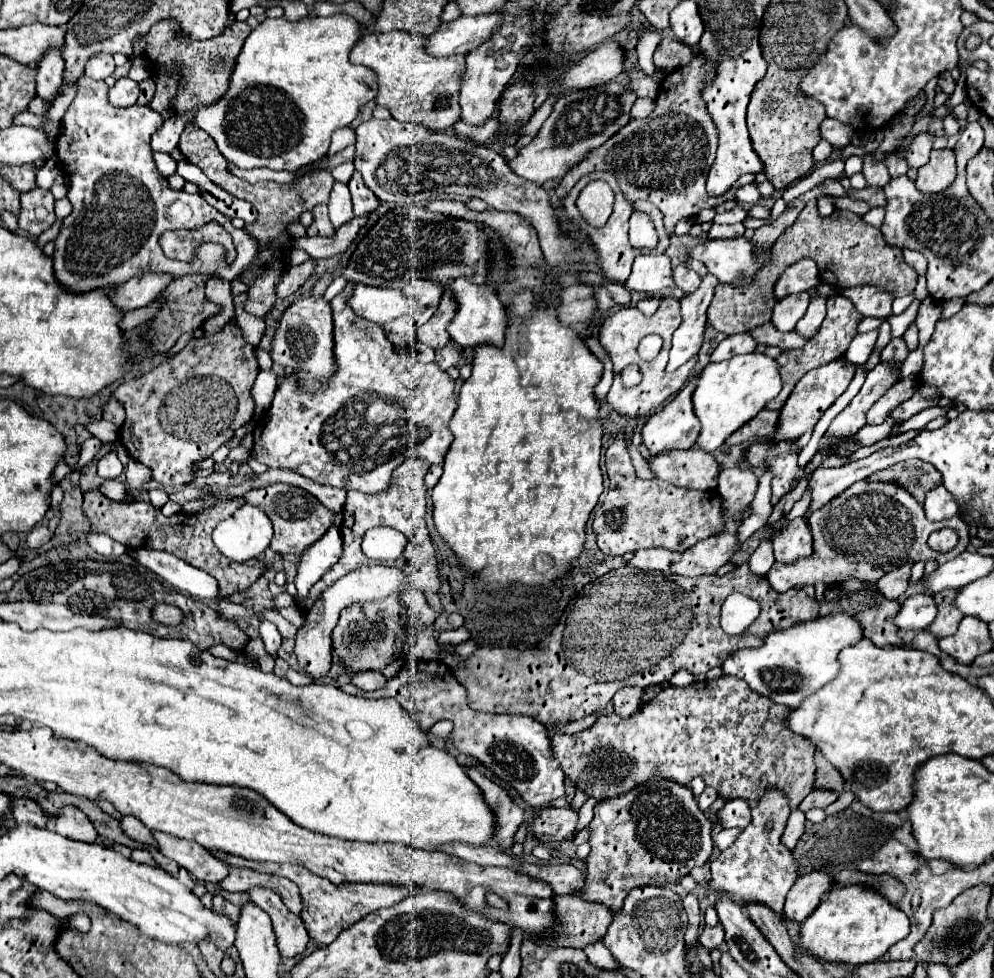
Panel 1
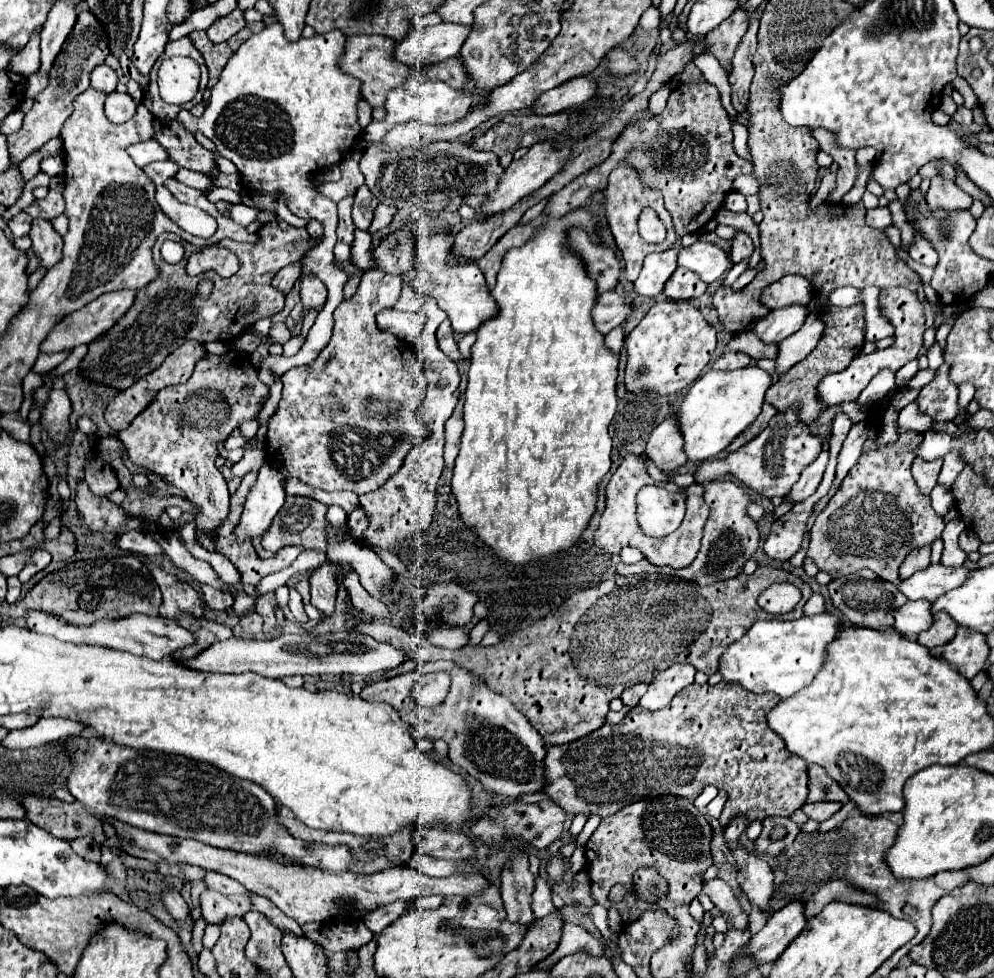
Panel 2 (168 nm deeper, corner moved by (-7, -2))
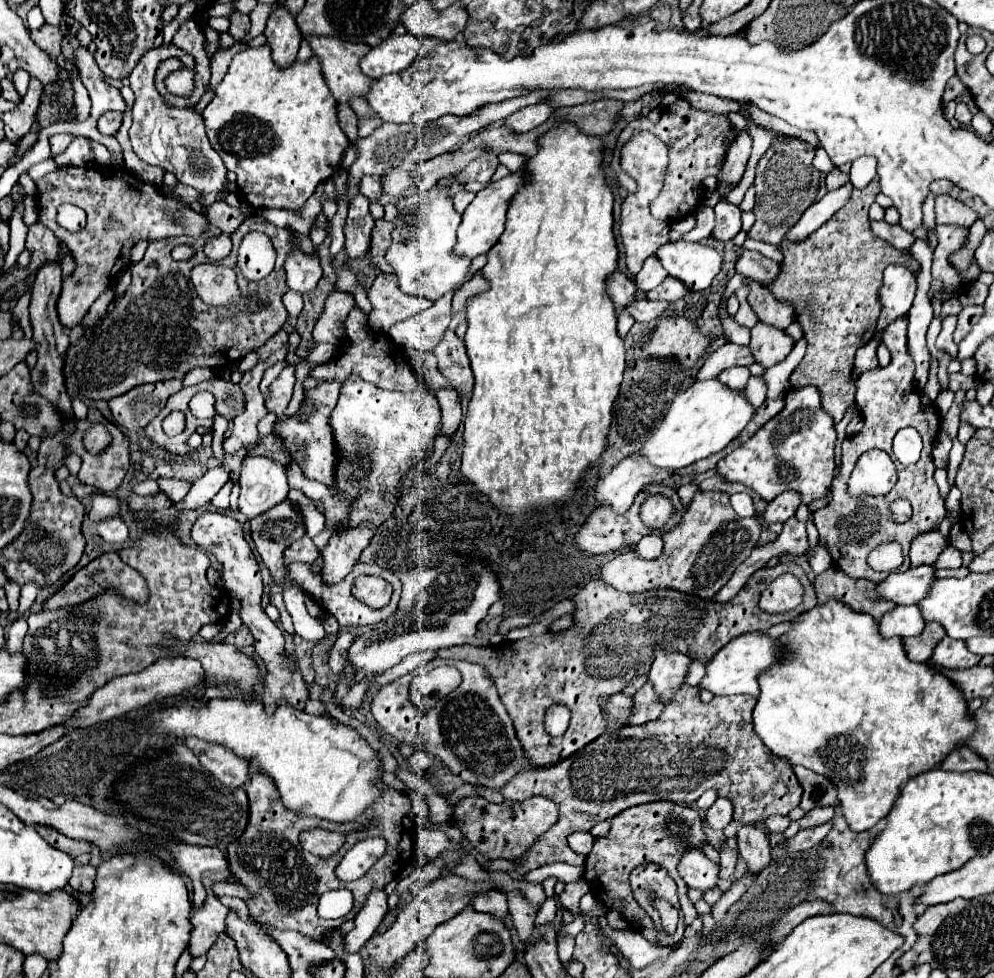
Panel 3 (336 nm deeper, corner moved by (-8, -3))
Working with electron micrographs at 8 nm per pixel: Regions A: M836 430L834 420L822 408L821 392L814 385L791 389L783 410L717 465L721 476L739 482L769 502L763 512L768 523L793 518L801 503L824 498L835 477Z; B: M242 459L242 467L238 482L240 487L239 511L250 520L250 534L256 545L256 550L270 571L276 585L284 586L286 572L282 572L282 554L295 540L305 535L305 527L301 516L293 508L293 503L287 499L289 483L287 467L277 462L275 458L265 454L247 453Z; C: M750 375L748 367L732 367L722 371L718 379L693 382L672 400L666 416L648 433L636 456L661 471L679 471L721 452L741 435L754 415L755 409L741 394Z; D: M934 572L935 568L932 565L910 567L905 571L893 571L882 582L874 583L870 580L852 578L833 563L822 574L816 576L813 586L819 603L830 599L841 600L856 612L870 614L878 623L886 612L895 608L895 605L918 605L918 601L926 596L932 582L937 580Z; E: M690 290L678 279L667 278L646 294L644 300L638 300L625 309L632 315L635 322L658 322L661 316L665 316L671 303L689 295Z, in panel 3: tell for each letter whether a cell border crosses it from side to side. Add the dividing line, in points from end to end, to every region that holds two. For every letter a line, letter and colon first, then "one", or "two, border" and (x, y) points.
A: two, border (801, 502), (792, 490), (786, 490), (778, 494), (769, 503)
B: two, border (286, 499), (275, 503), (249, 519)
C: two, border (717, 379), (730, 389), (740, 392)
D: two, border (877, 583), (874, 588), (877, 597), (895, 604)
E: two, border (646, 299), (664, 300), (669, 304)

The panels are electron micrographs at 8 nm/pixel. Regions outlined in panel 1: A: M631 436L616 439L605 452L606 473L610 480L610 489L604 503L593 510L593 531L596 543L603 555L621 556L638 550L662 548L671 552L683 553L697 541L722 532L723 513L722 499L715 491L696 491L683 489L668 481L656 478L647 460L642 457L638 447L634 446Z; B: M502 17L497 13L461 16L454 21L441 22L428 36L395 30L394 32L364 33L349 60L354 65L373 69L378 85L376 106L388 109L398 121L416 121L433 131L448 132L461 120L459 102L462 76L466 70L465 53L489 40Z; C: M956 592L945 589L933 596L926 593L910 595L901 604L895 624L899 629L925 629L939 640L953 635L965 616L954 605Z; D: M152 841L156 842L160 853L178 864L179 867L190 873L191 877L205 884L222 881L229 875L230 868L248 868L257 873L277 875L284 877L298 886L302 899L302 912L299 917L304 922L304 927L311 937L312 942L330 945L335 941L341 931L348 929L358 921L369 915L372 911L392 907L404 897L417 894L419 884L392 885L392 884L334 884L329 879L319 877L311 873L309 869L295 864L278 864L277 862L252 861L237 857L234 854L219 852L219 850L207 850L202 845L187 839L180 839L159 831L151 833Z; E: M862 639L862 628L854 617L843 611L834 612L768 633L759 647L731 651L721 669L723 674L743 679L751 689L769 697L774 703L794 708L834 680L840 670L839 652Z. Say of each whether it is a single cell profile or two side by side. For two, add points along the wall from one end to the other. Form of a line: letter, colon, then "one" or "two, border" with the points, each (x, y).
A: two, border (625, 438), (625, 445), (634, 472), (640, 478), (655, 478)
B: two, border (426, 36), (423, 48), (432, 56), (464, 54)
C: two, border (933, 596), (936, 614), (927, 625), (927, 629)
D: two, border (208, 851), (219, 858), (229, 868)
E: one

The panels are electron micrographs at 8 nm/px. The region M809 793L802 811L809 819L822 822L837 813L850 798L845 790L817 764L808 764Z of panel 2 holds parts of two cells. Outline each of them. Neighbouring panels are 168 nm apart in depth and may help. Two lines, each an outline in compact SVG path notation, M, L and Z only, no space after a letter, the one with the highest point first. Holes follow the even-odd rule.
M808 764L809 793L807 802L836 801L848 803L850 798L845 790L828 775L826 769L817 764Z
M823 801L817 803L807 803L802 808L802 811L808 815L809 819L822 822L826 821L834 813L837 813L843 804L836 801Z

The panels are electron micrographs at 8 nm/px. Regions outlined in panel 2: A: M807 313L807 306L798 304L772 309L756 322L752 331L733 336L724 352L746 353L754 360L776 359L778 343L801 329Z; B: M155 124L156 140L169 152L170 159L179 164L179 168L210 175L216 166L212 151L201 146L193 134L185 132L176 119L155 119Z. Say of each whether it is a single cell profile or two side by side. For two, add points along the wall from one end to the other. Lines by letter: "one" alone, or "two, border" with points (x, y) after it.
A: two, border (753, 330), (756, 336), (766, 343), (777, 343)
B: one

